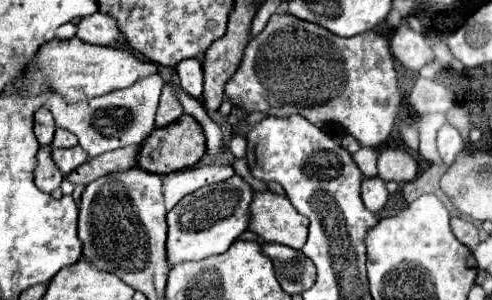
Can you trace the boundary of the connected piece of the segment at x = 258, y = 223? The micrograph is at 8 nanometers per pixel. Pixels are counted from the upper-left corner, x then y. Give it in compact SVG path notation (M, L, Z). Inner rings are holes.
M258 192L254 194L250 212L254 212L250 230L256 232L264 242L282 242L294 250L302 250L306 244L308 218L302 216L286 196Z

